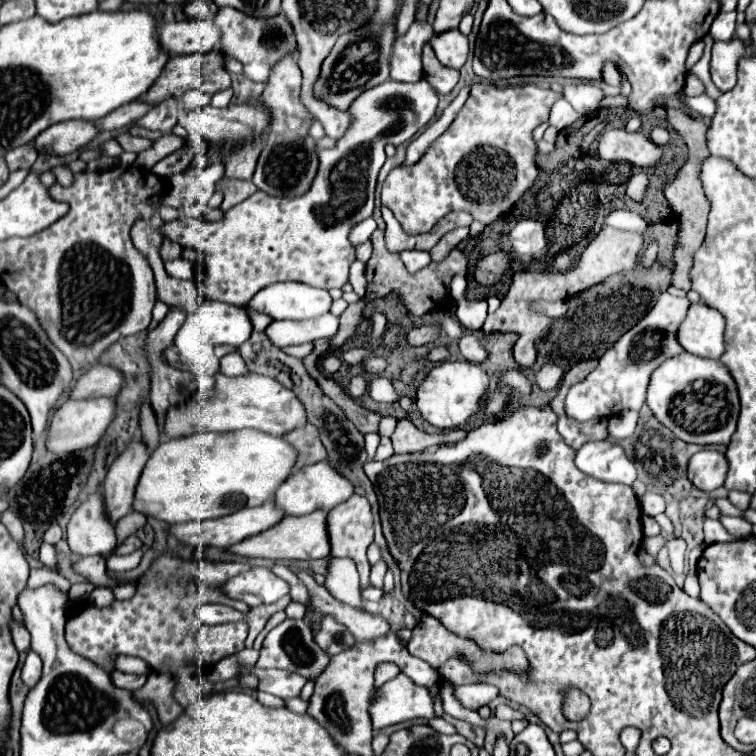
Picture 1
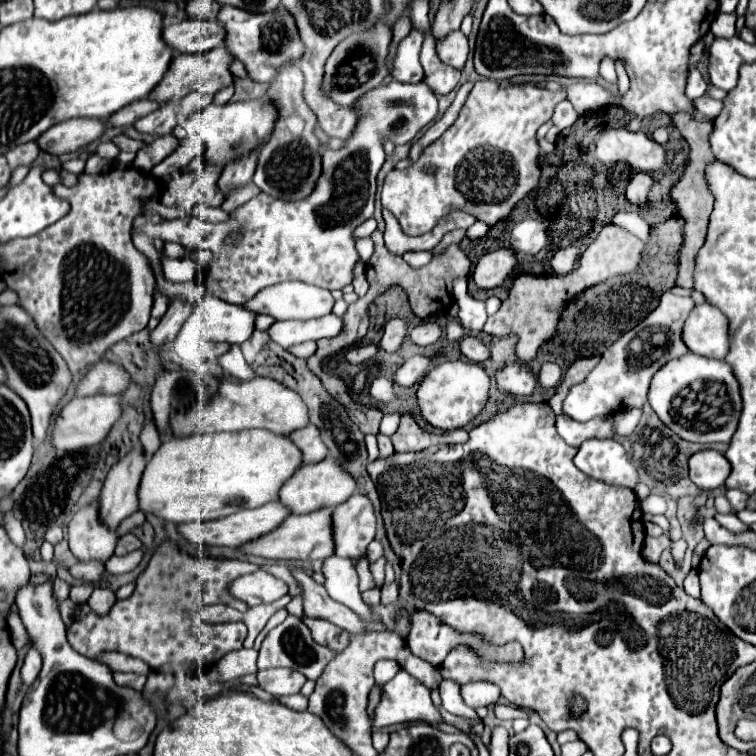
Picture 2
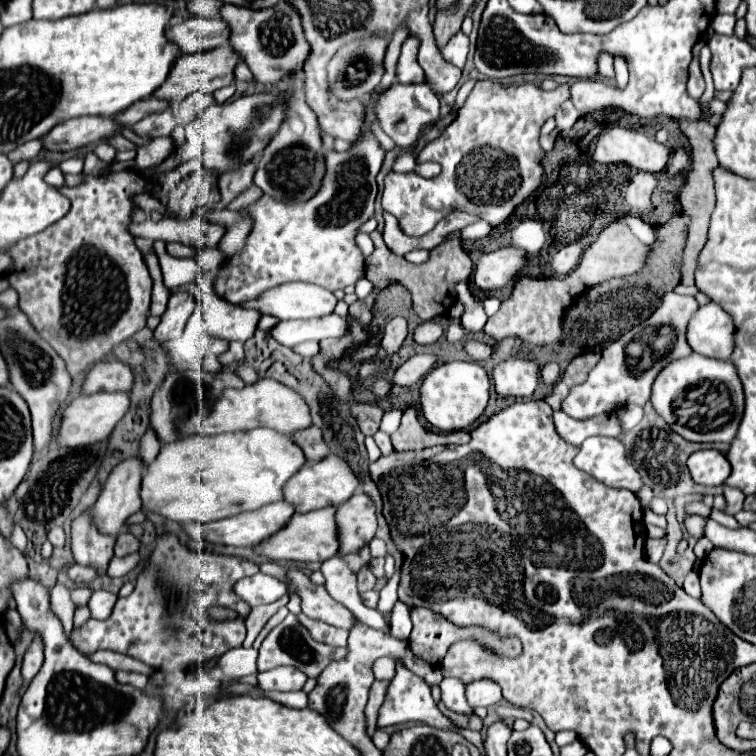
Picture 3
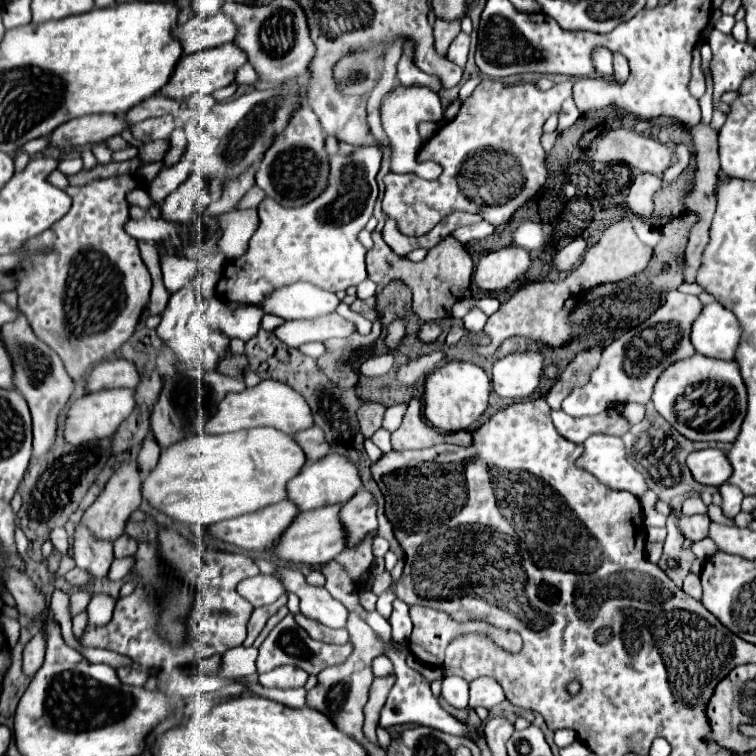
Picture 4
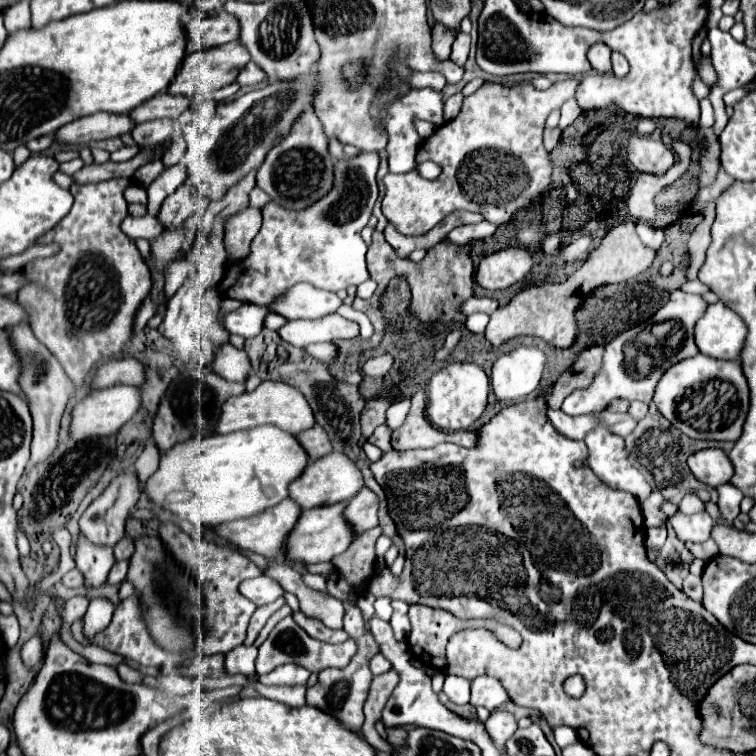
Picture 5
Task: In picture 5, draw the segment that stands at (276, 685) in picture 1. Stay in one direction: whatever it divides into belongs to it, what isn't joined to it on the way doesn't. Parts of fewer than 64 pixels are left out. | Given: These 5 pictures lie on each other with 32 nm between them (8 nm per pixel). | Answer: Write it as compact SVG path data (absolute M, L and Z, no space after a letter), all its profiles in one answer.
M284 664L280 668L274 668L272 672L260 676L258 680L266 686L298 686L298 684L306 684L310 672L302 666L296 664Z

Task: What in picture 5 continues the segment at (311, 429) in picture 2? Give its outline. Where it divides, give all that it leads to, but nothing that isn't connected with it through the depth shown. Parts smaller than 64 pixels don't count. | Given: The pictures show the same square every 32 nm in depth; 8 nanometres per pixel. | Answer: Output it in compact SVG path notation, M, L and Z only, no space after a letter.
M318 424L308 428L308 430L304 430L304 432L300 432L296 438L300 440L302 448L308 452L310 460L318 460L318 458L322 458L322 456L332 452L332 444L328 440L328 434Z

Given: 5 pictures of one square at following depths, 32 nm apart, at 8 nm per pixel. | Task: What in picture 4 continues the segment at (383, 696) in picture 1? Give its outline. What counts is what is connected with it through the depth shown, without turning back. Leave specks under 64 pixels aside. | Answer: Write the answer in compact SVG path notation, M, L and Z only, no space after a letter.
M388 652L386 654L394 666L396 666L396 682L388 694L388 700L380 712L380 726L388 728L388 726L396 726L396 724L422 724L422 726L430 726L436 730L444 730L448 734L458 734L458 736L466 736L466 732L472 732L472 726L466 726L462 722L458 722L456 718L452 718L450 714L446 714L438 700L432 696L430 692L430 682L424 680L424 676L420 676L418 672L414 672L412 668L408 668L406 664L406 656L404 652Z

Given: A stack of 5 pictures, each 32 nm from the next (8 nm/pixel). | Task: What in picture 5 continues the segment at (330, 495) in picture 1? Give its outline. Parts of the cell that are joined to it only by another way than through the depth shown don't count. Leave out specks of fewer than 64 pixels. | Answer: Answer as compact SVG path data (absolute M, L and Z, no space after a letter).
M330 452L328 456L310 462L302 476L296 478L292 482L292 486L288 486L290 498L300 504L302 510L308 508L318 508L318 506L328 506L328 504L338 504L338 502L348 502L352 496L356 496L356 492L364 486L362 474L356 468L356 464L342 452Z

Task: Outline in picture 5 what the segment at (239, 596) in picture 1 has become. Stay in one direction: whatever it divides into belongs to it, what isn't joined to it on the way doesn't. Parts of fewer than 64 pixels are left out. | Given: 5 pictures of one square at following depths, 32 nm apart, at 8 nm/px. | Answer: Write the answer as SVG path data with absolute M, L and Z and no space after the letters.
M260 574L258 578L244 580L240 584L240 594L246 596L256 606L264 606L264 604L270 604L276 598L280 598L284 594L284 590L280 588L280 584L276 584L276 580L272 580L270 576Z

